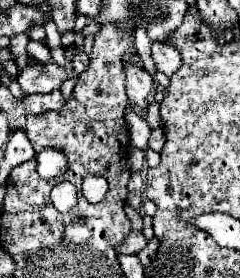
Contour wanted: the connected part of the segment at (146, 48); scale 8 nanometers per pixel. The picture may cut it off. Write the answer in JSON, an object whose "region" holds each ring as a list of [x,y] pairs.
{"region":[[[136,27],[136,33],[134,33],[134,41],[136,41],[136,51],[138,51],[138,55],[140,55],[140,59],[142,59],[142,65],[144,65],[144,69],[154,77],[156,73],[158,73],[158,69],[156,69],[156,65],[154,65],[154,61],[152,61],[152,55],[150,55],[150,39],[148,39],[148,35],[146,35],[146,29],[144,27]]]}

